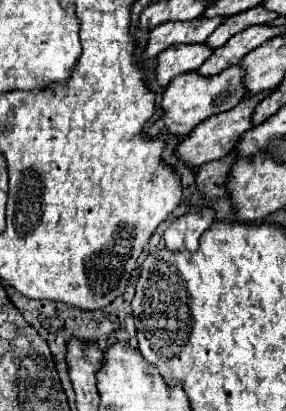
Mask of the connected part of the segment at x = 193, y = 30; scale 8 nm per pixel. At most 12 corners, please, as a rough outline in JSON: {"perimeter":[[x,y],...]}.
{"perimeter":[[223,19],[157,25],[145,49],[157,57],[181,43],[205,43]]}

